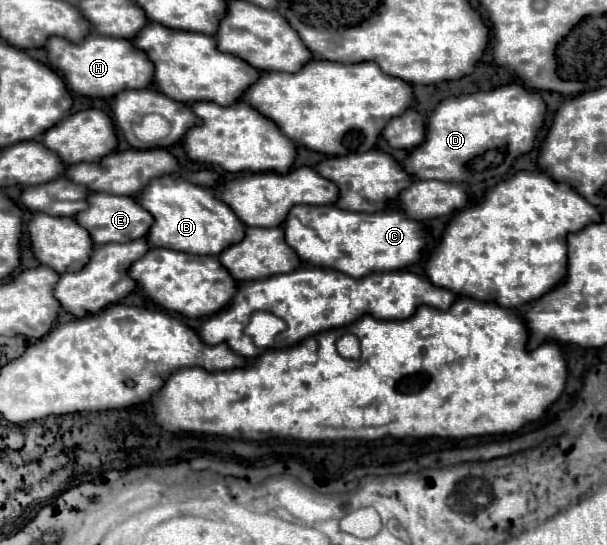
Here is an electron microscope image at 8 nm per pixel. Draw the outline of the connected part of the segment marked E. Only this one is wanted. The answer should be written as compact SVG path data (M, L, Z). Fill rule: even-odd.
M90 193L90 209L84 209L74 219L90 233L92 241L98 245L142 239L154 221L152 215L144 211L134 197L120 197L120 195L108 195L108 193Z

